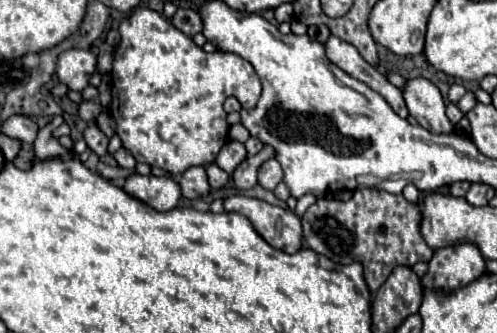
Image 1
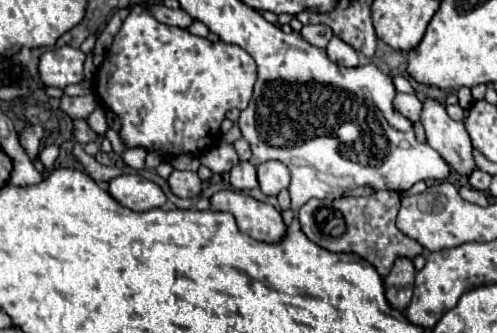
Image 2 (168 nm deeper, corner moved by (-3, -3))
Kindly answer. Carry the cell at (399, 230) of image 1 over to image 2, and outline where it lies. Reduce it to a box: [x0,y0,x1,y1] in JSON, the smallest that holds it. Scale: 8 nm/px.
[297,190,423,276]

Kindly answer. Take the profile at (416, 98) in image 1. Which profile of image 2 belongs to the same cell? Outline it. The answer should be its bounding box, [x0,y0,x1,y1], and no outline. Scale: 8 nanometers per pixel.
[421,98,477,176]

